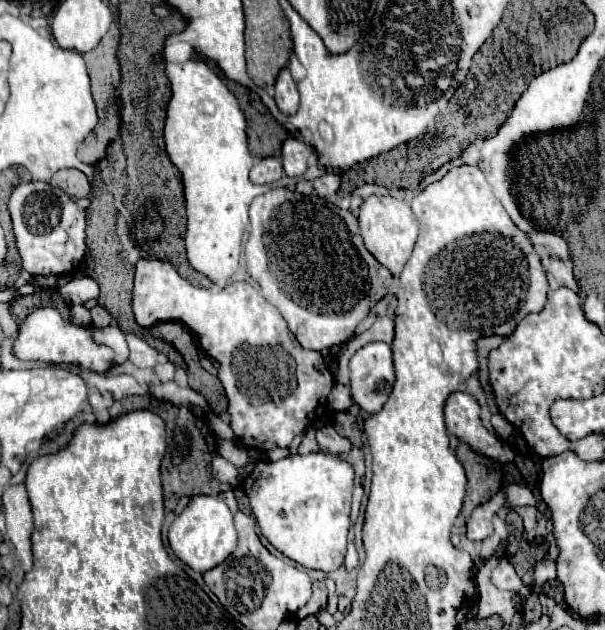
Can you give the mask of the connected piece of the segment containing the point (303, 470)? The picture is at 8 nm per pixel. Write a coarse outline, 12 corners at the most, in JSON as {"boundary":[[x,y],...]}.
{"boundary":[[324,452],[258,462],[242,482],[262,534],[342,566],[354,470]]}

